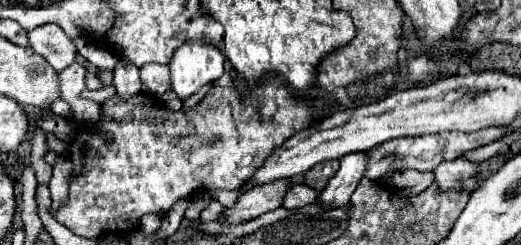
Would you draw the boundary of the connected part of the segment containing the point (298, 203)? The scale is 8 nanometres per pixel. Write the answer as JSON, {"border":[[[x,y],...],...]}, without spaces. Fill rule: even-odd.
{"border":[[[293,184],[291,190],[285,194],[285,202],[283,208],[303,208],[307,204],[315,204],[319,202],[319,192],[311,190],[305,184]]]}

